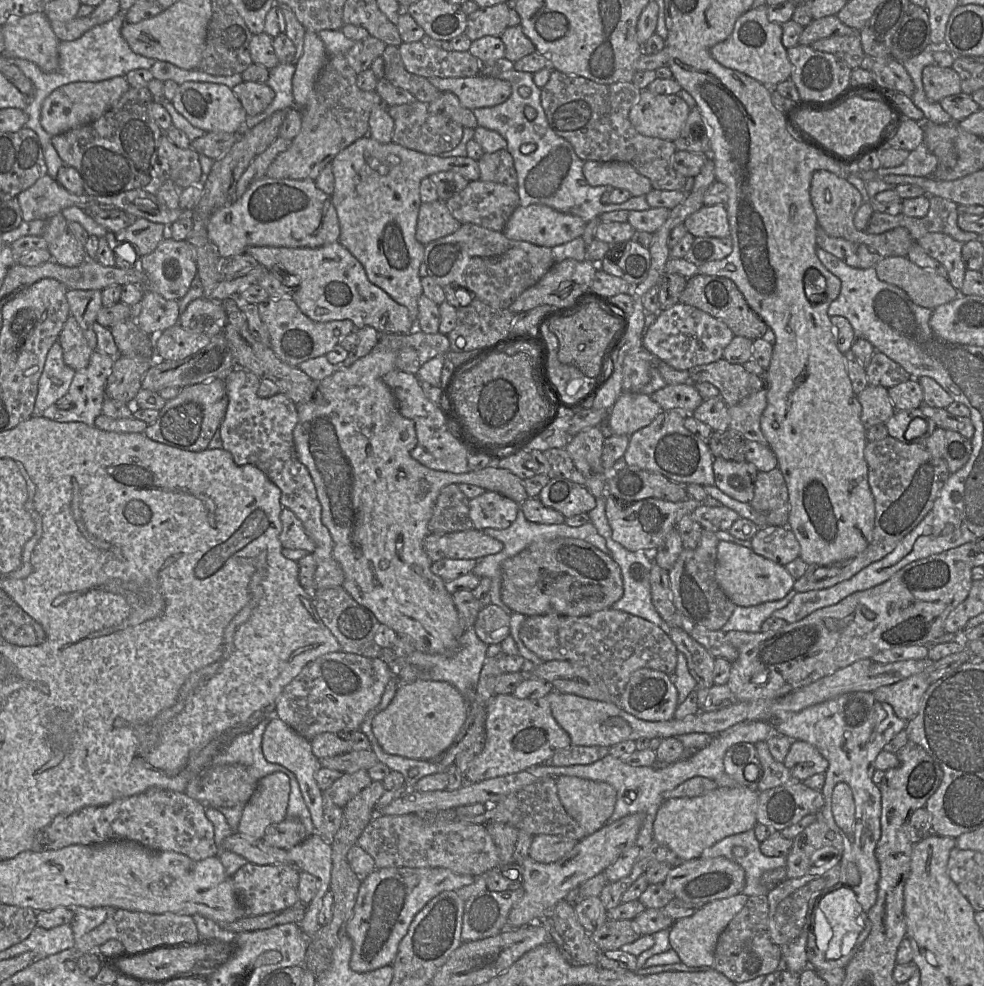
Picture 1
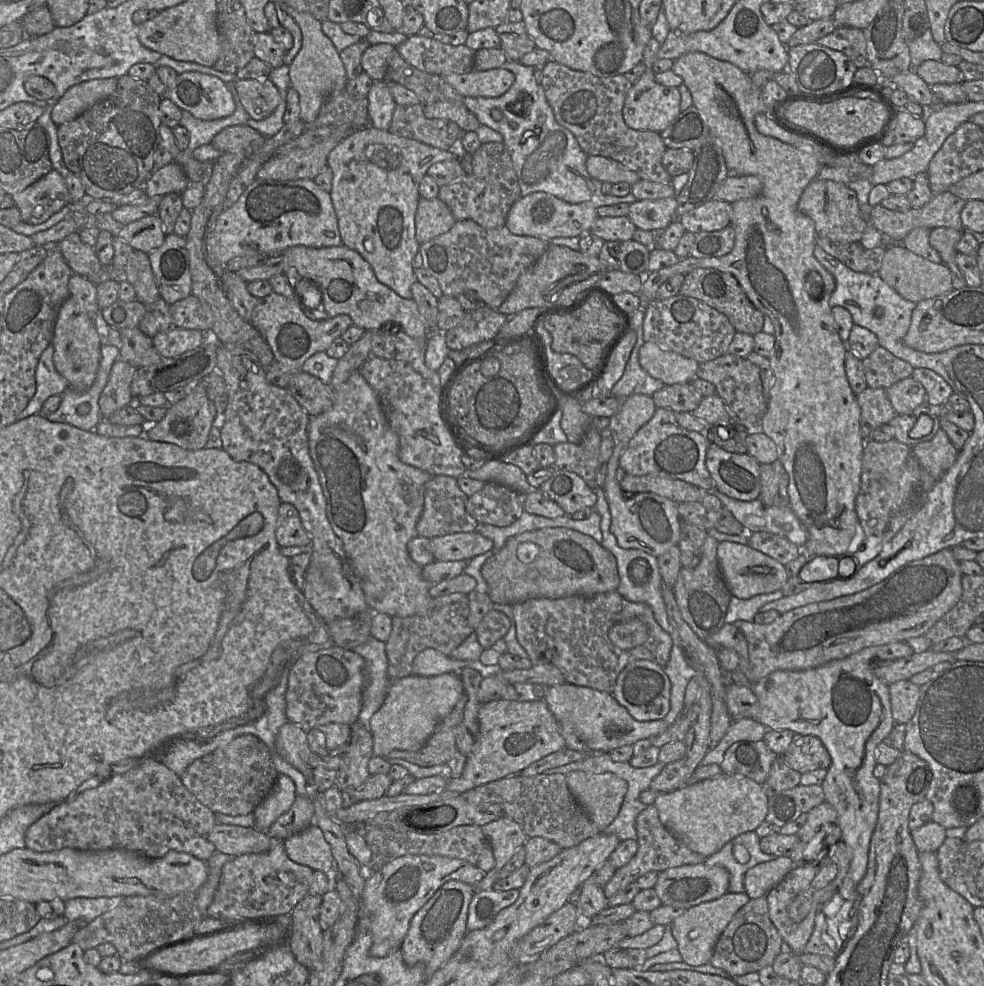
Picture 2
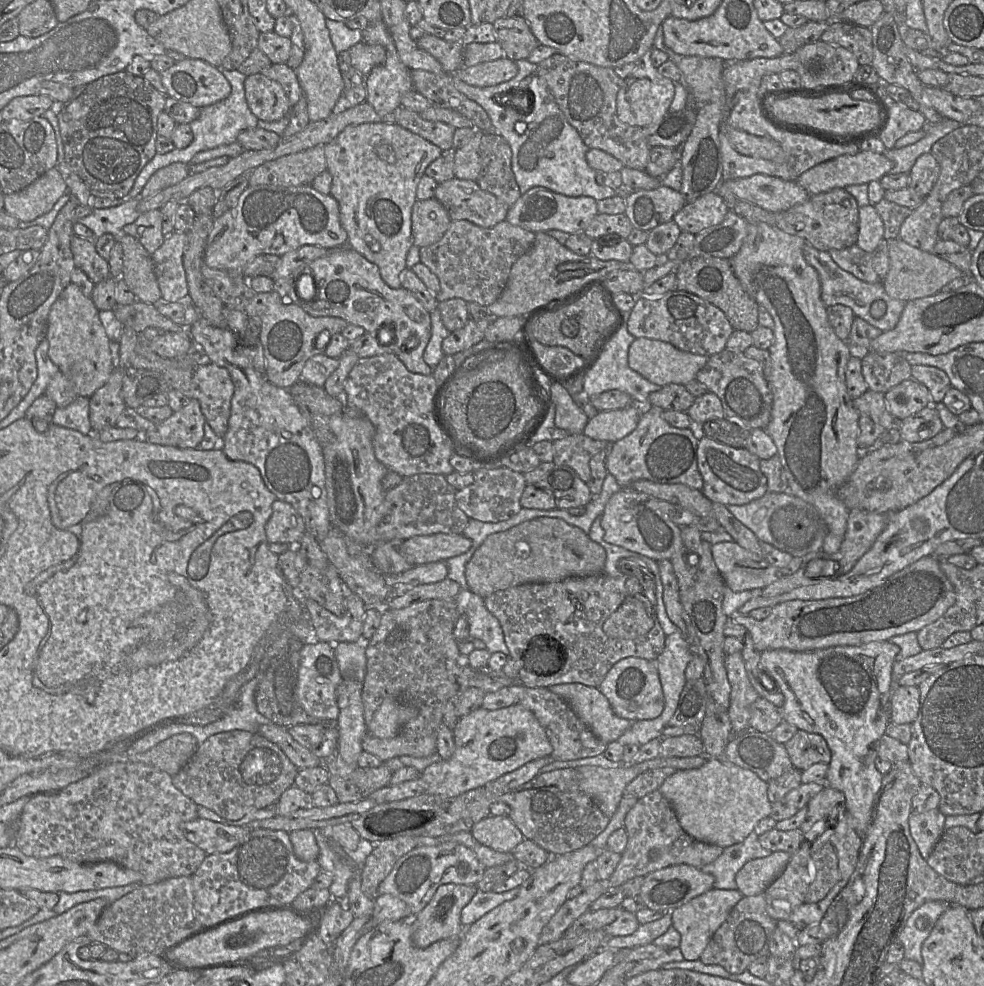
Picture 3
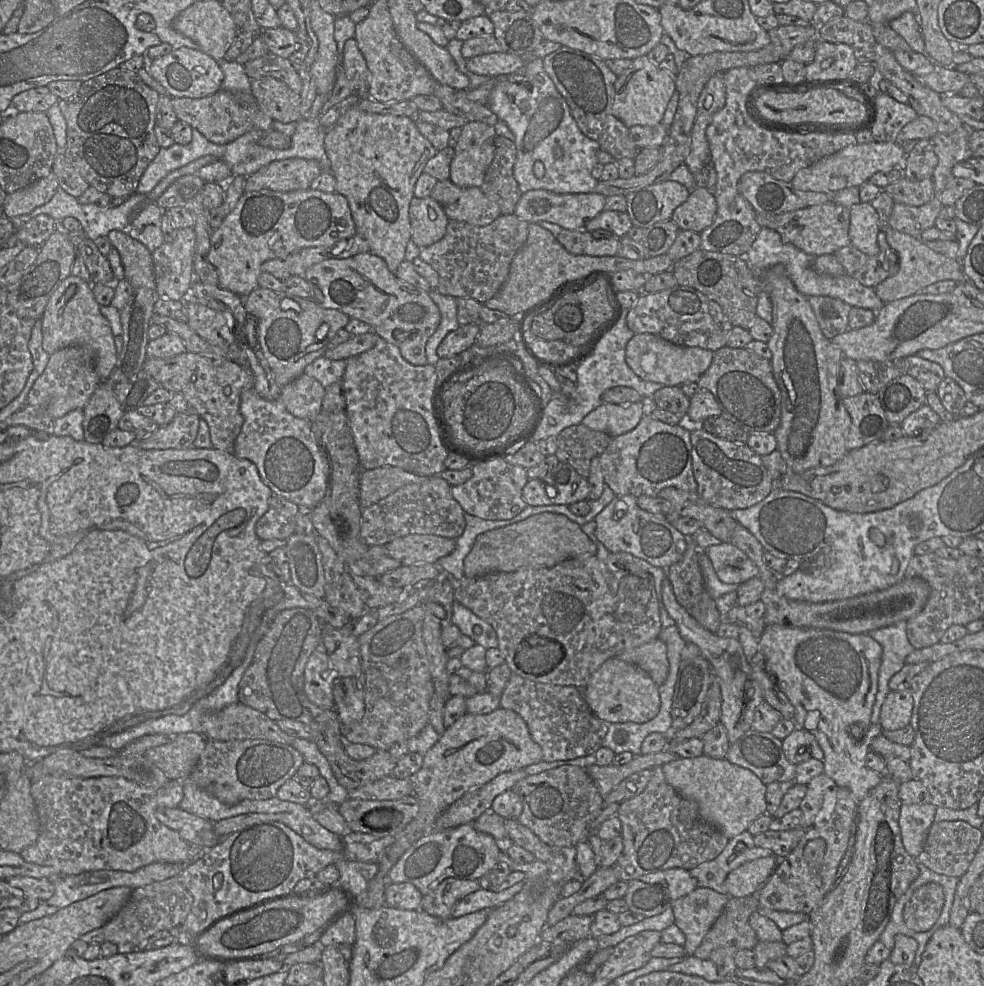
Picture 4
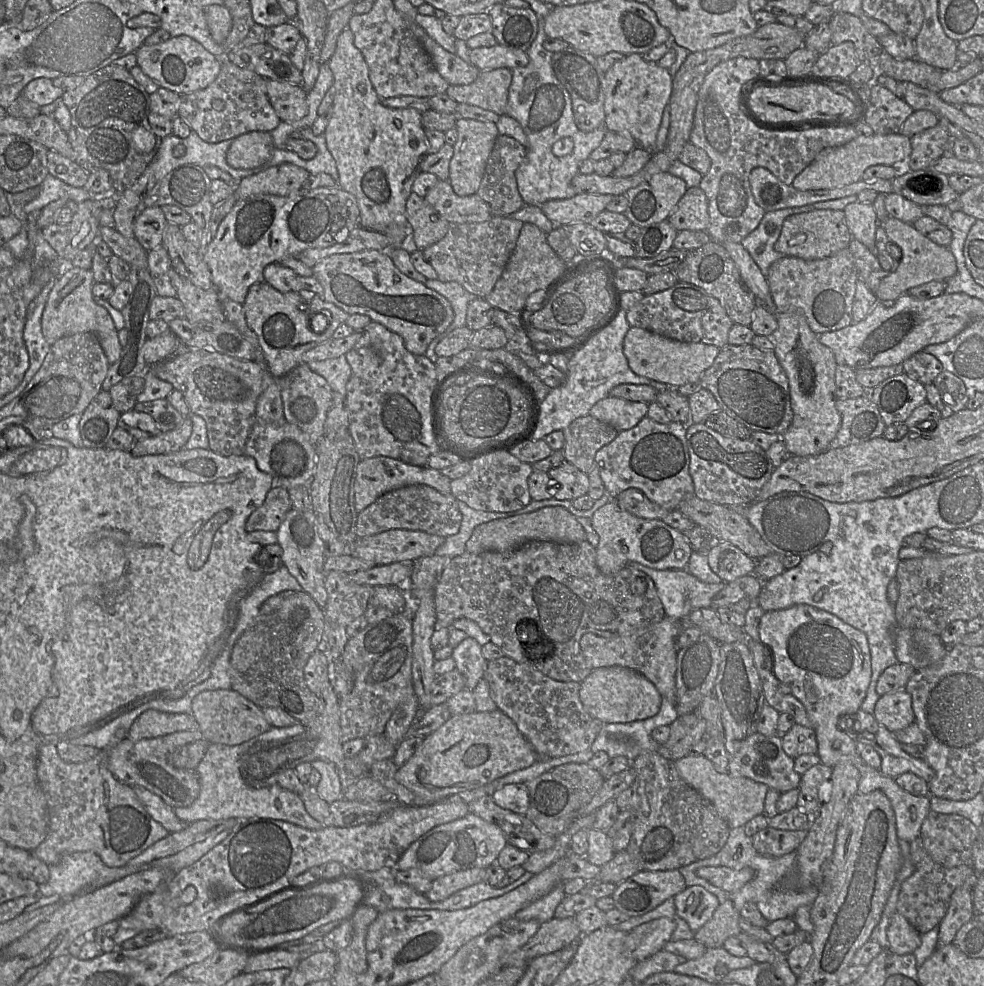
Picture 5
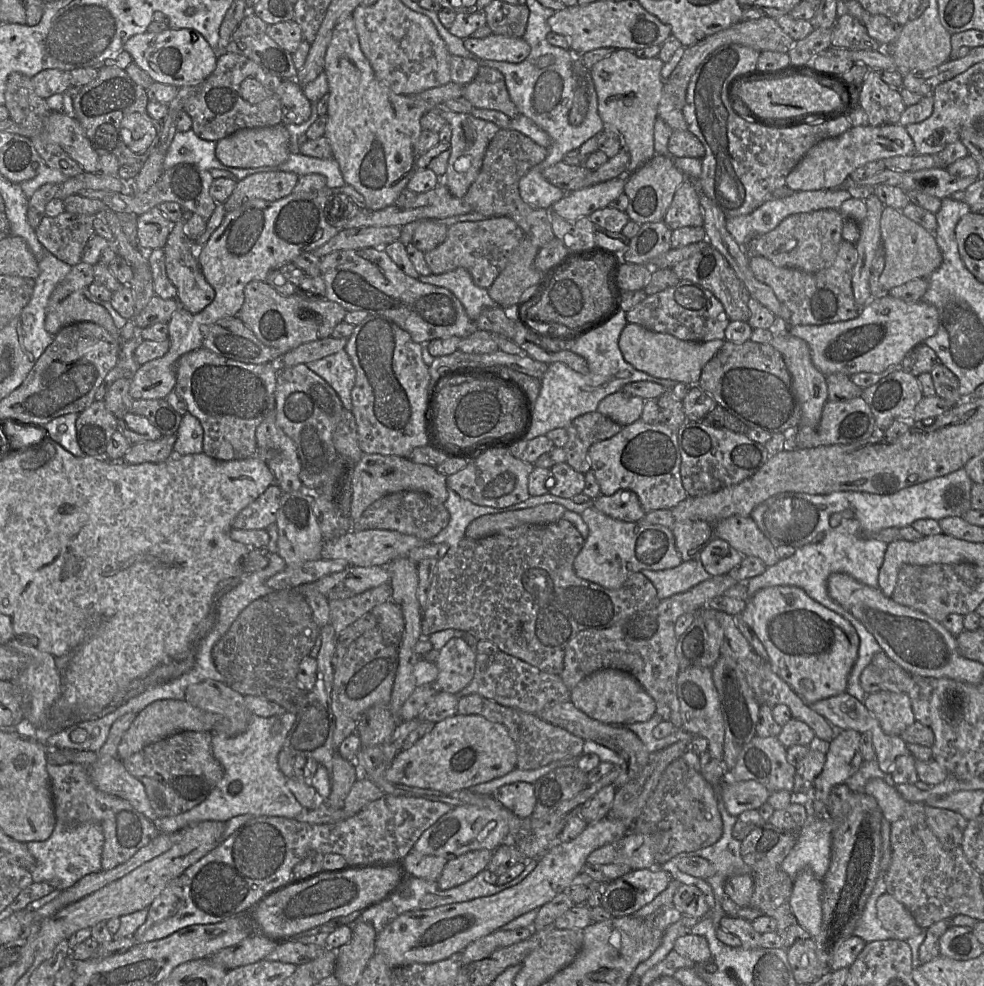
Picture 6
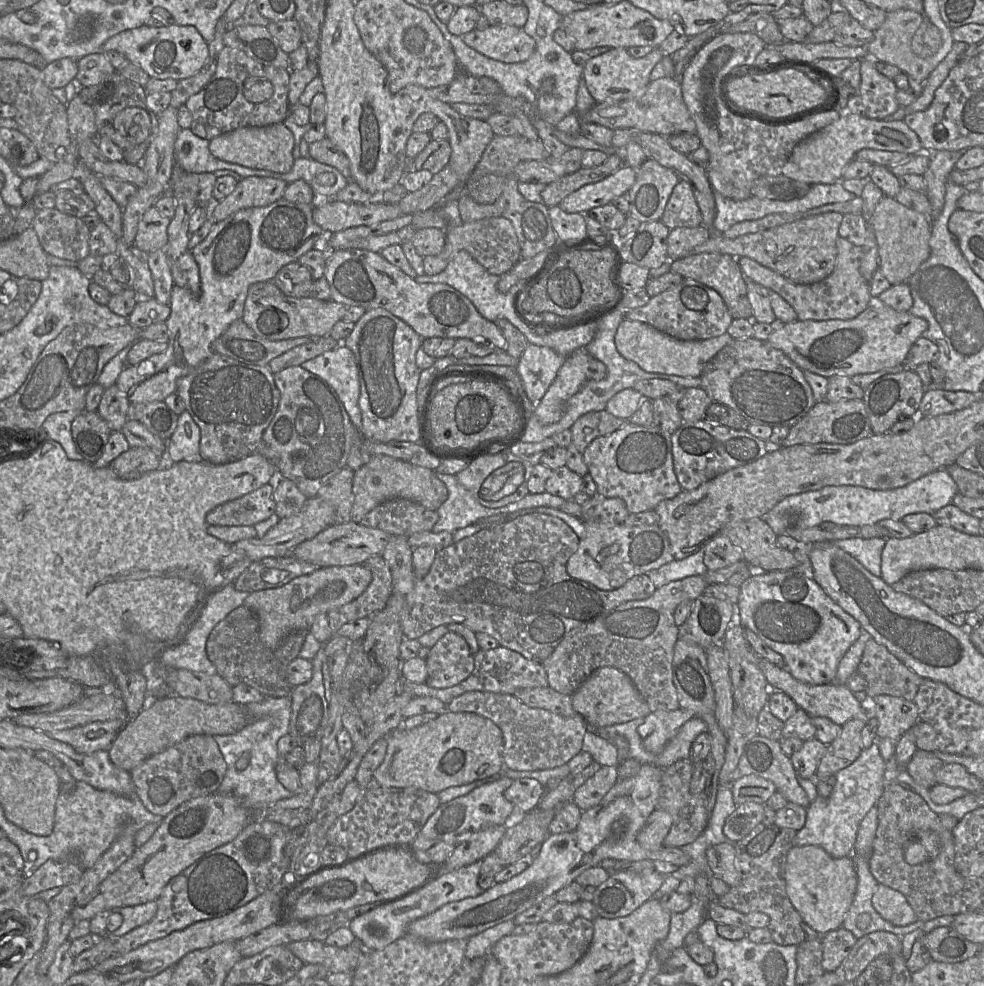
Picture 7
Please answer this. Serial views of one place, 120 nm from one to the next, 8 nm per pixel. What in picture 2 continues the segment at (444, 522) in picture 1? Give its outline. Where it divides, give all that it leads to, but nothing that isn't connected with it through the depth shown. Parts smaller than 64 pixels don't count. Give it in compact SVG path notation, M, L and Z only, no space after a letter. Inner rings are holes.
M433 476L425 484L423 511L416 525L417 536L431 539L453 533L475 532L478 523L465 509L467 498L459 489L455 478Z

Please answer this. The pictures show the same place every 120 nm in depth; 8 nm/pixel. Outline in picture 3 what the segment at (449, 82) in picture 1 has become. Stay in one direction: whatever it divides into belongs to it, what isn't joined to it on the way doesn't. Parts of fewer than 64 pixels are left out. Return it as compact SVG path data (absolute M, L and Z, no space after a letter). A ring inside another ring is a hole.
M505 56L474 66L461 66L457 76L465 83L477 87L495 86L512 79L518 73L516 62Z

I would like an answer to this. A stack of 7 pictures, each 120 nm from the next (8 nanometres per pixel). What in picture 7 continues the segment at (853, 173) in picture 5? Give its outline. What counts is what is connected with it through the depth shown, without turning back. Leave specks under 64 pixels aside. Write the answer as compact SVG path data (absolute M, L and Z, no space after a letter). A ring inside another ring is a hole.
M841 112L838 120L812 133L795 146L782 168L782 174L810 185L832 184L843 179L845 167L862 149L901 152L908 155L923 151L918 135L904 120L877 120Z

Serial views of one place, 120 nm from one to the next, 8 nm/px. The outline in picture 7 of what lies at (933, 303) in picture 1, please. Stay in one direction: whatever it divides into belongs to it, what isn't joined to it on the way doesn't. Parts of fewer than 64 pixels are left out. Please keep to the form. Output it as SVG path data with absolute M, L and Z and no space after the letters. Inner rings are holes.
M883 196L869 218L874 231L879 254L878 269L891 285L907 282L931 254L929 245L931 224L928 217L907 208L895 198Z

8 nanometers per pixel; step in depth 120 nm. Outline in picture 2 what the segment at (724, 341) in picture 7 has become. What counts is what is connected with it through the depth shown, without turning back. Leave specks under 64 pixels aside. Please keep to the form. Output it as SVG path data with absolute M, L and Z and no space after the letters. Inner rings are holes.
M645 342L639 350L641 367L665 386L691 383L696 377L699 363L672 351L666 351L652 342Z

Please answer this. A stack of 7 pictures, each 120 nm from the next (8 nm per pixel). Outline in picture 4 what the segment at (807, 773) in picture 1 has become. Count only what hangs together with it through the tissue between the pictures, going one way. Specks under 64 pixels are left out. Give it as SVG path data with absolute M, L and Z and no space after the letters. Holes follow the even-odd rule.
M797 725L796 729L782 740L782 749L788 761L795 765L811 758L820 761L824 758L824 752L816 737Z

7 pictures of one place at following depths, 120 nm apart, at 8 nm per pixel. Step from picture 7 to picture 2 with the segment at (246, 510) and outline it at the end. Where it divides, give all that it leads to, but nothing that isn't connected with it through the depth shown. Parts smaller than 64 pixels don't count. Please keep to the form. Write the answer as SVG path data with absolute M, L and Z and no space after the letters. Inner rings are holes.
M290 503L279 505L276 541L281 547L300 546L309 547L311 539L304 530L297 509Z

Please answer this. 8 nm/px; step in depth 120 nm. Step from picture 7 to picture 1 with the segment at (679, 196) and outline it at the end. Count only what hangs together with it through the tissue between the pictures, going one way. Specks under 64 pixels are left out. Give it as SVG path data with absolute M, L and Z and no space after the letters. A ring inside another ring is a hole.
M716 204L703 206L698 211L689 215L684 225L694 237L730 237L730 224L726 206Z

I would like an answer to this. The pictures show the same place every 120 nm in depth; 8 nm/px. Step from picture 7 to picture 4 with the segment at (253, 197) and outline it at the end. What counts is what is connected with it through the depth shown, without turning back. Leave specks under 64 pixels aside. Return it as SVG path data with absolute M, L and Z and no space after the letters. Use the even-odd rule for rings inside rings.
M304 158L277 160L247 176L244 191L269 189L276 192L291 192L309 189L312 181L322 172L315 160Z

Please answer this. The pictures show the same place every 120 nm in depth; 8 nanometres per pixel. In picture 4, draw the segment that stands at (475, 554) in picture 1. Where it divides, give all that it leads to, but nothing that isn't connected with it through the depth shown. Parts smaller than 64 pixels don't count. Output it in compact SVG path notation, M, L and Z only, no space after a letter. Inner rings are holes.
M409 534L384 545L388 555L401 566L436 564L456 547L455 539L437 535Z

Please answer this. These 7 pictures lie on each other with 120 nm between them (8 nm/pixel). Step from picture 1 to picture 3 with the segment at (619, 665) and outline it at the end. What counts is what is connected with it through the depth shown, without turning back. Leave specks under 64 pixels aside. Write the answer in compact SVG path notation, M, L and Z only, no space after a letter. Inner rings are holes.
M605 572L585 577L569 577L548 583L526 583L492 593L484 598L487 610L494 615L502 628L509 656L518 663L519 680L527 688L548 688L558 684L581 683L598 688L611 667L626 657L638 657L649 661L657 660L662 653L666 634L657 617L654 575L645 578L645 591L634 595L641 600L653 619L652 629L636 639L613 638L603 630L605 620L617 610L628 597L625 580L628 575L612 577Z

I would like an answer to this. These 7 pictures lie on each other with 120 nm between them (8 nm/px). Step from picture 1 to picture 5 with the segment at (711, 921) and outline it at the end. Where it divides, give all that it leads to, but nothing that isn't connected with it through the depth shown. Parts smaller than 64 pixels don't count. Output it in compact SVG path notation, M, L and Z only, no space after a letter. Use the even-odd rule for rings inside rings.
M697 885L686 887L685 890L674 897L674 902L677 916L685 920L694 933L711 919L713 913L720 905L718 898L714 894Z

